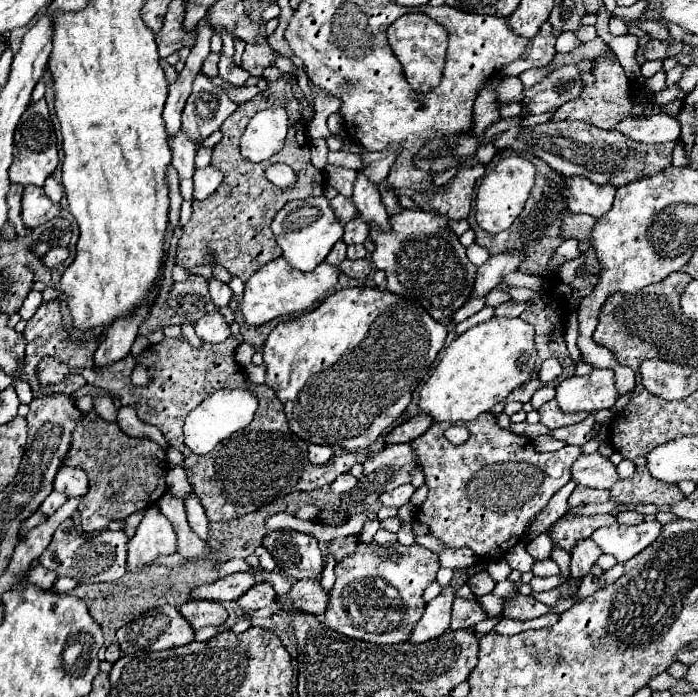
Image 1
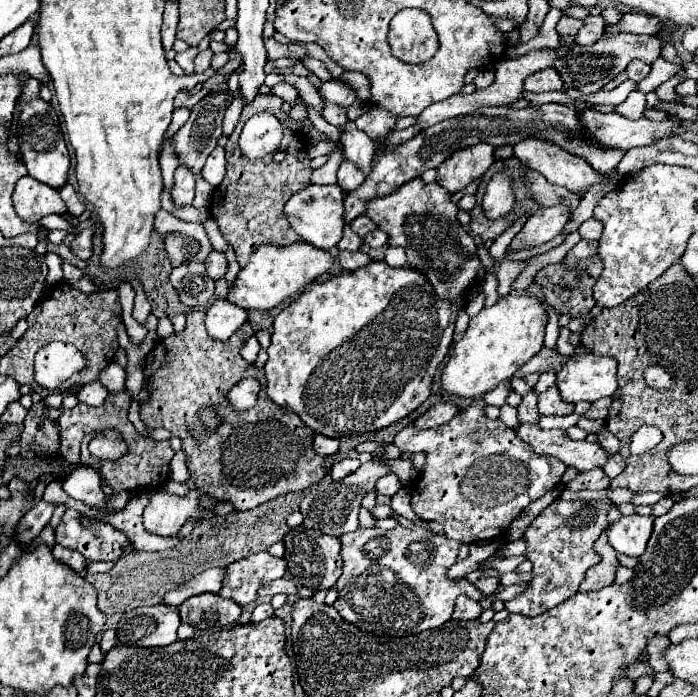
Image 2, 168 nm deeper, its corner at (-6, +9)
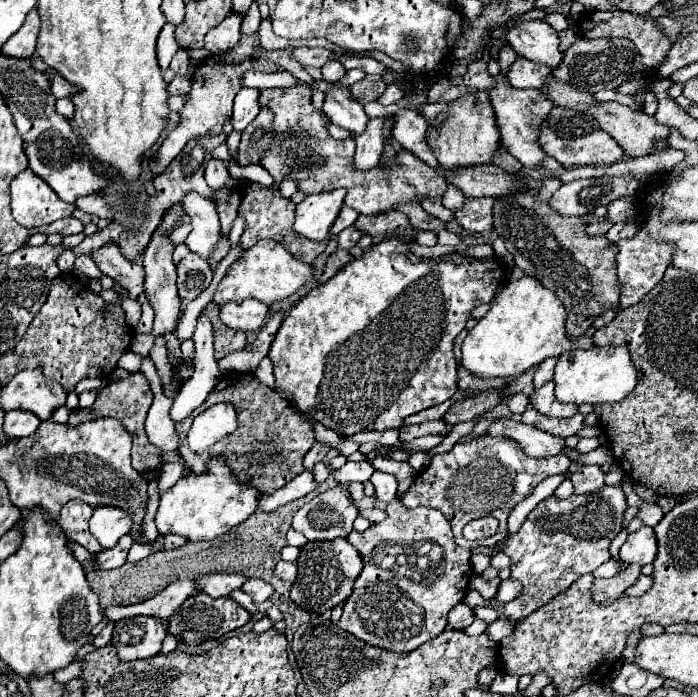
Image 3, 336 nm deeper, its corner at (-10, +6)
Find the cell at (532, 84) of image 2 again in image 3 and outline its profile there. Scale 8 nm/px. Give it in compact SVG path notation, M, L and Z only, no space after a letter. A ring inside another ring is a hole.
M517 57L511 67L509 67L509 73L507 73L507 79L513 87L517 89L541 89L543 87L543 79L547 77L549 67L543 67L539 63L531 63L523 57Z

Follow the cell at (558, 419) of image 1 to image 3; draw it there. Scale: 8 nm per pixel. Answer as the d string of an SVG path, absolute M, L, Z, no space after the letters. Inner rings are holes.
M549 381L543 387L535 389L535 393L529 397L529 401L533 403L533 407L539 413L543 413L547 417L559 417L561 419L561 417L575 415L577 413L577 407L575 405L563 405L563 403L559 403L555 399L555 393L553 391L555 391L555 383Z

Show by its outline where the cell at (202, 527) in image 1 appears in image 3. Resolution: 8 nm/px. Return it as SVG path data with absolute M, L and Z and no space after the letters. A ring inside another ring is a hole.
M143 357L141 371L149 377L149 383L151 383L151 389L155 395L153 405L149 409L149 415L147 415L147 421L145 421L148 439L150 443L163 451L177 450L179 438L177 431L175 431L175 423L171 423L171 417L169 417L169 409L171 409L173 399L165 397L163 387L157 377L157 369L149 357Z

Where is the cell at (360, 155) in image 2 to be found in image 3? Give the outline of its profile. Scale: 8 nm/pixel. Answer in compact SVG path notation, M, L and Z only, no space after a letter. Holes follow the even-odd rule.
M329 87L325 91L323 111L335 125L351 131L353 137L359 135L359 131L363 131L369 121L363 103L351 95L349 87Z

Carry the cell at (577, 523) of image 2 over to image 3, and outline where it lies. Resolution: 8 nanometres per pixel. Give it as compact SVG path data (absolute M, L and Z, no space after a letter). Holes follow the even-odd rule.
M609 485L591 495L571 495L567 499L549 497L541 501L501 549L511 557L511 577L523 585L517 599L505 605L505 617L515 621L525 619L553 597L567 591L581 575L609 561L609 545L623 529L625 509L627 499L623 489Z

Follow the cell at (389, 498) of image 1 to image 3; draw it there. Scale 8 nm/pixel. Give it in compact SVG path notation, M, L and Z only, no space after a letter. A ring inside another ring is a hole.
M375 471L369 479L375 487L375 499L377 501L383 501L383 503L389 503L391 499L397 497L397 479L389 473L381 473L381 471Z

